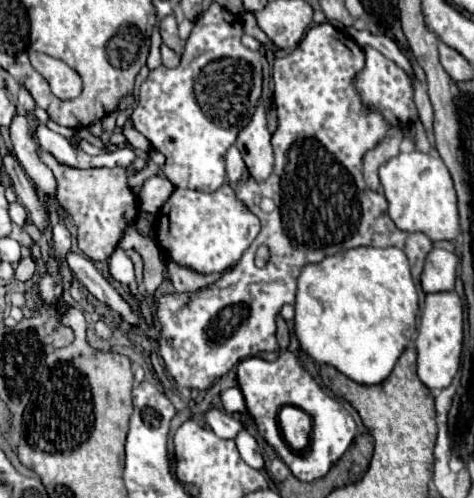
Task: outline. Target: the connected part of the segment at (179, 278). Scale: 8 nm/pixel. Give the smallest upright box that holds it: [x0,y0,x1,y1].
[167,261,219,293]

